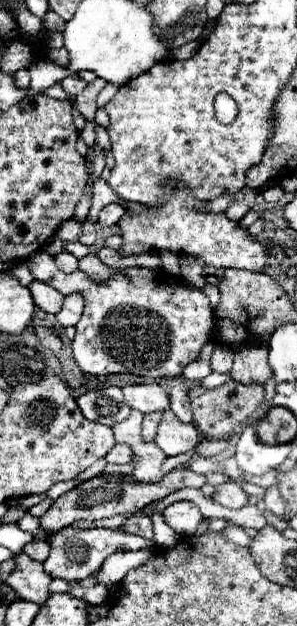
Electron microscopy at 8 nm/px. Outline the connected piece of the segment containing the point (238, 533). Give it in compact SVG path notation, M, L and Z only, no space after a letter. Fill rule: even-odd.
M227 527L227 529L223 529L223 535L237 545L251 545L251 537L241 527Z

